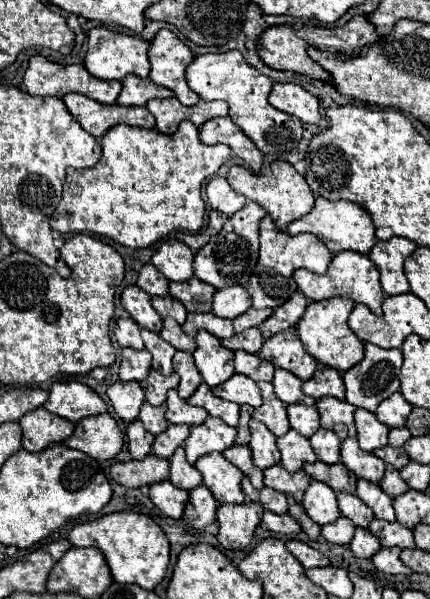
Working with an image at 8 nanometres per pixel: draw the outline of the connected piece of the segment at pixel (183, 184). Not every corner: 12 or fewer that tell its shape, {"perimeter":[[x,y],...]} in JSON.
{"perimeter":[[182,121],[128,125],[66,169],[50,217],[144,249],[204,225],[202,183],[230,157]]}

